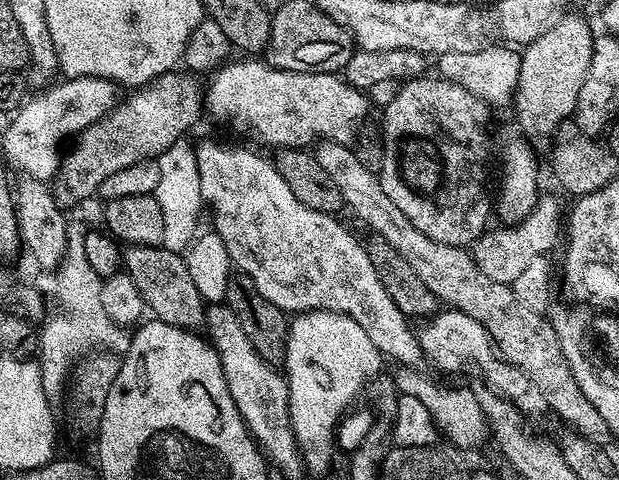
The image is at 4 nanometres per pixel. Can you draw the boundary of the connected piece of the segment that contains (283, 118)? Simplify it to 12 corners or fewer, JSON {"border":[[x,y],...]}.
{"border":[[226,62],[204,108],[271,149],[353,145],[365,91]]}

